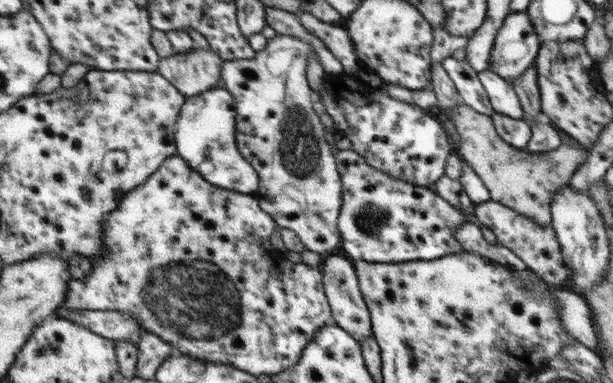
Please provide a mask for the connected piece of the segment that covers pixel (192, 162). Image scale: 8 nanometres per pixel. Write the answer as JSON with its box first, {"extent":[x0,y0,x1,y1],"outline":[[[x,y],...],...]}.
{"extent":[176,86,259,196],"outline":[[[223,86],[187,97],[176,122],[176,154],[213,186],[254,196],[259,186],[258,174],[239,153],[236,114],[236,97]]]}

